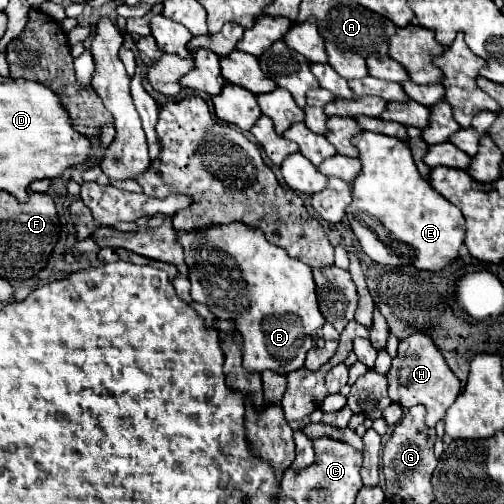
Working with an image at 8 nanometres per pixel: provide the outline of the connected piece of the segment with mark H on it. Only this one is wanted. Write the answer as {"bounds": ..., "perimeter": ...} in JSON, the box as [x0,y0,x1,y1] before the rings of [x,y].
{"bounds":[389,333,461,427],"perimeter":[[[414,333],[413,337],[407,337],[405,341],[399,344],[399,353],[393,359],[391,371],[389,371],[389,397],[403,405],[403,407],[413,407],[413,405],[423,405],[427,409],[425,415],[425,425],[435,427],[449,405],[457,399],[461,391],[459,379],[451,373],[447,363],[443,363],[443,355],[439,355],[439,349],[431,339],[427,339],[425,333]]]}

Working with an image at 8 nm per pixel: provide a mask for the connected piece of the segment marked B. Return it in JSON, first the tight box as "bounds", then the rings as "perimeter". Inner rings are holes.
{"bounds":[179,223,325,375],"perimeter":[[[229,223],[203,231],[179,233],[179,243],[183,243],[185,249],[193,301],[207,305],[219,319],[233,321],[235,331],[241,335],[243,367],[255,373],[263,373],[269,369],[279,375],[301,369],[307,351],[313,347],[313,335],[325,323],[317,307],[311,267],[301,263],[299,259],[291,259],[281,247],[271,245],[261,231],[249,229],[243,223]]]}

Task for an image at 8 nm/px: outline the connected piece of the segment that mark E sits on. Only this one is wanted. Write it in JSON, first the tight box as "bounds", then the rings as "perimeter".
{"bounds":[345,131,465,271],"perimeter":[[[363,131],[353,137],[351,141],[359,151],[361,161],[361,173],[351,183],[351,195],[353,201],[347,205],[345,221],[359,239],[361,249],[381,265],[413,265],[417,269],[427,271],[441,271],[445,265],[449,265],[455,257],[459,247],[463,245],[463,231],[465,231],[465,219],[459,213],[459,209],[453,203],[447,203],[429,183],[423,179],[413,163],[411,151],[405,141],[391,139],[387,135],[375,135],[369,131]]]}

